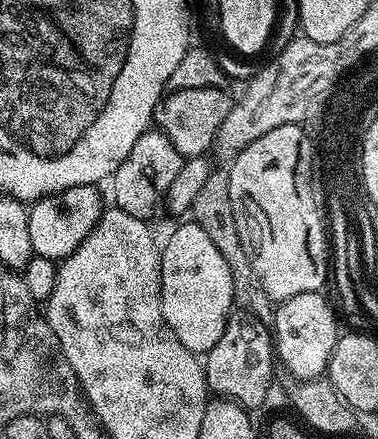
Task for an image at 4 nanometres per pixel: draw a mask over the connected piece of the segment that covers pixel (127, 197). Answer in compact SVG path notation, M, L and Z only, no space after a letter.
M151 129L132 145L128 157L114 170L112 182L114 182L113 206L118 207L124 213L128 213L137 219L149 216L154 202L161 200L165 191L176 181L176 173L180 173L184 156L178 152L176 145L172 143L169 136L161 129Z

